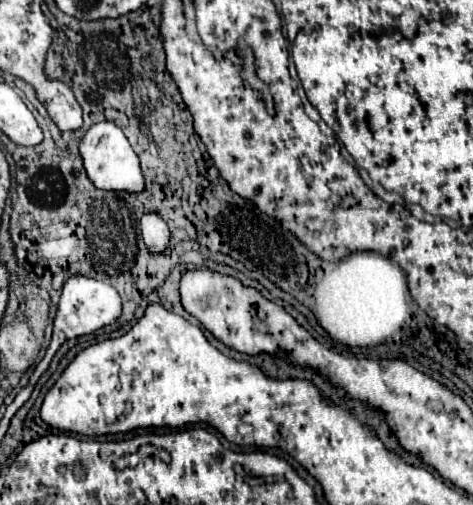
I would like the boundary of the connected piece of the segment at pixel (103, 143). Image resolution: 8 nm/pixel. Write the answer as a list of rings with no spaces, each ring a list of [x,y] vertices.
[[[113,122],[93,124],[85,132],[85,136],[83,136],[81,144],[79,144],[79,150],[81,150],[81,156],[83,156],[87,176],[97,188],[125,190],[125,192],[135,192],[135,194],[143,192],[147,188],[137,154],[133,152],[133,148],[131,148],[129,140],[125,138],[123,130],[119,126],[115,126]]]

